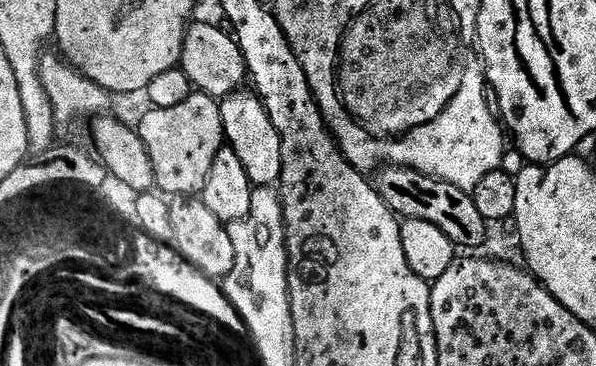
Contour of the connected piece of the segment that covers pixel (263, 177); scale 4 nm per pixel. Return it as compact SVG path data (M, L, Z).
M240 90L222 97L219 109L223 118L223 135L226 143L241 158L252 185L278 185L283 174L283 139L273 126L263 101L254 91Z

